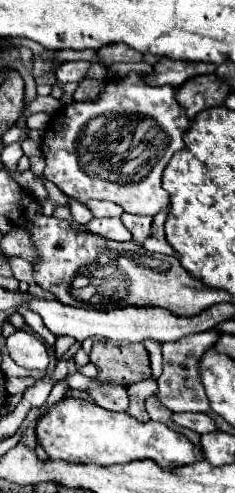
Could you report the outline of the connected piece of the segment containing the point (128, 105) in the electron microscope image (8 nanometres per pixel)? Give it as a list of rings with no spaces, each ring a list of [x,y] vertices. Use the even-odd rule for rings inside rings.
[[[130,73],[124,79],[112,79],[98,101],[72,103],[56,111],[46,127],[42,139],[42,153],[46,159],[44,175],[58,185],[68,197],[86,203],[88,199],[104,199],[120,205],[126,213],[150,215],[170,207],[170,197],[162,189],[162,171],[176,151],[184,147],[182,133],[190,121],[174,99],[174,87],[150,87],[142,83],[142,75]],[[94,119],[102,119],[100,129],[94,129]]]

